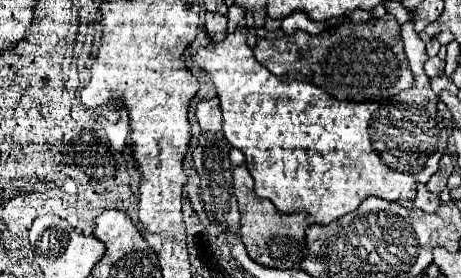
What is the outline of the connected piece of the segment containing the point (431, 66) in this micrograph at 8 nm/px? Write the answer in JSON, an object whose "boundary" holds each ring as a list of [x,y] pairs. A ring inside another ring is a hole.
{"boundary":[[[434,56],[434,58],[428,58],[428,62],[424,64],[424,70],[426,70],[428,78],[442,76],[442,74],[444,74],[444,60],[440,60],[438,56]]]}

